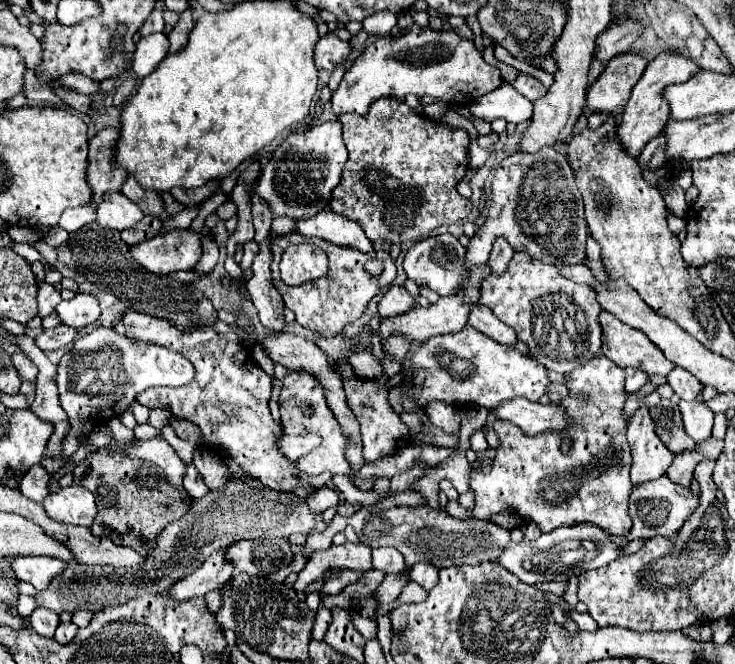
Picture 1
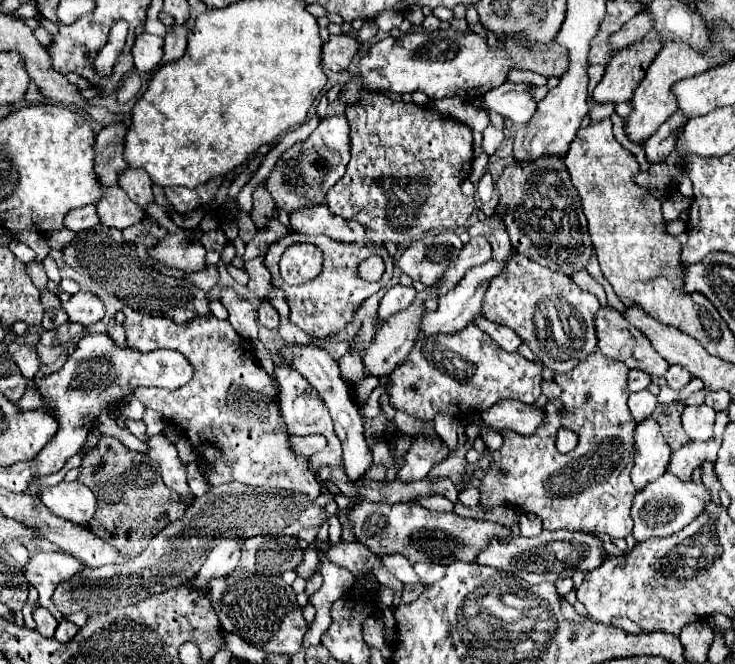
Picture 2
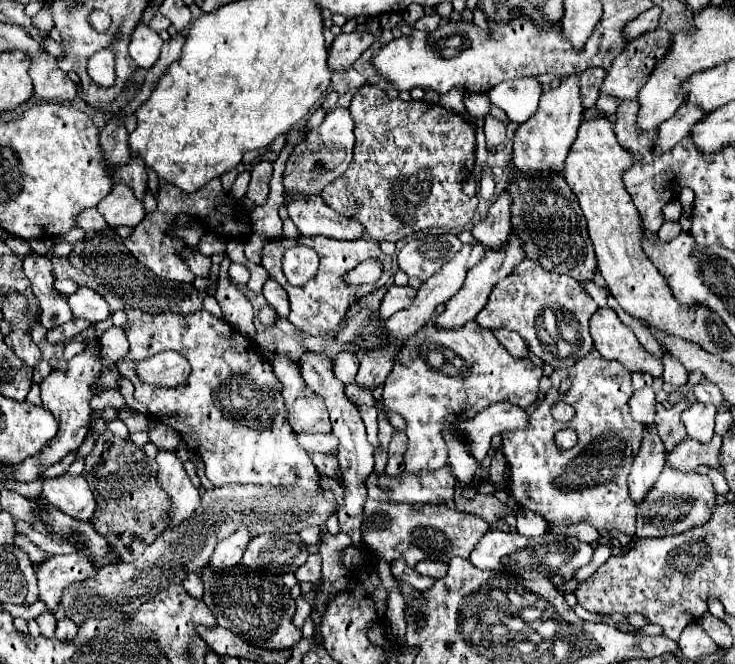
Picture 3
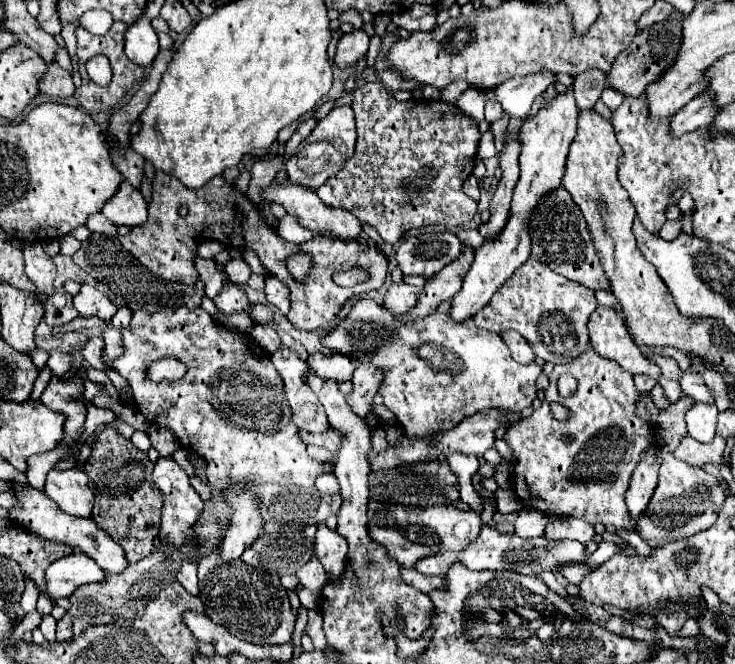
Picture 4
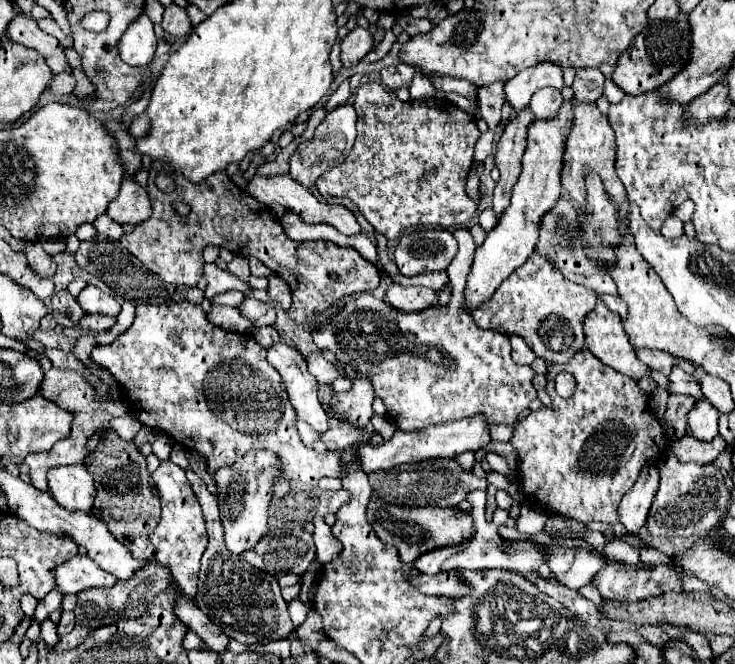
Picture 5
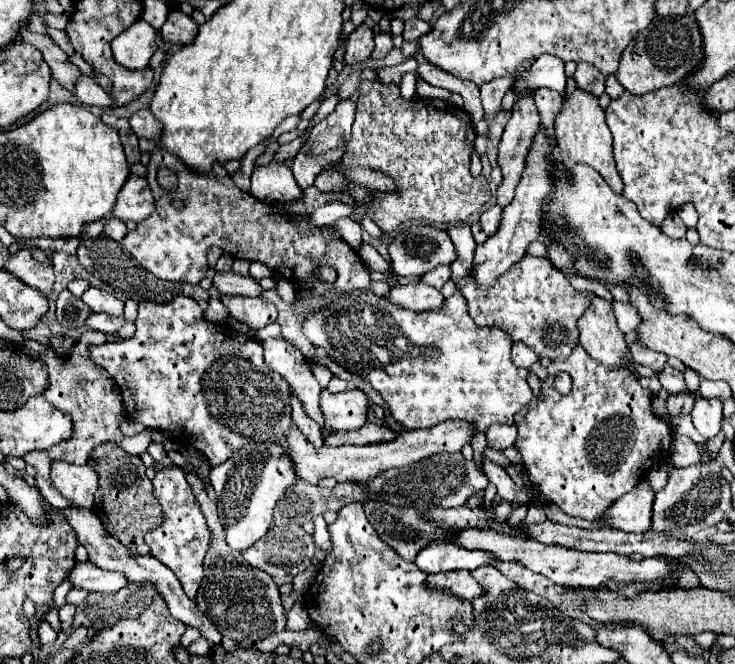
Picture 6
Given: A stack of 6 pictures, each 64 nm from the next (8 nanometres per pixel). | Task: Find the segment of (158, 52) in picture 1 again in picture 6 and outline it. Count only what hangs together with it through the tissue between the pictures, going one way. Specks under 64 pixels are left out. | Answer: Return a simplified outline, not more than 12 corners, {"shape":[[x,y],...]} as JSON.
{"shape":[[138,18],[112,42],[116,62],[146,68],[156,30]]}

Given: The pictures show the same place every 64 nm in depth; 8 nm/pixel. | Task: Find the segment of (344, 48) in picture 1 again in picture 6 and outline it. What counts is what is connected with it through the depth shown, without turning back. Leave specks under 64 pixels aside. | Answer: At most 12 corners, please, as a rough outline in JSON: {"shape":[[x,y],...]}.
{"shape":[[362,24],[346,40],[344,64],[364,62],[374,32]]}

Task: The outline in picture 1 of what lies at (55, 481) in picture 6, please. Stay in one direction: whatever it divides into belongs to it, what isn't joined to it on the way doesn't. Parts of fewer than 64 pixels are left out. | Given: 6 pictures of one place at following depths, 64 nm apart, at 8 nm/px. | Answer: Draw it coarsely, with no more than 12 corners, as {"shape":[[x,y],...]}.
{"shape":[[84,486],[60,488],[42,506],[48,518],[90,528],[94,496]]}

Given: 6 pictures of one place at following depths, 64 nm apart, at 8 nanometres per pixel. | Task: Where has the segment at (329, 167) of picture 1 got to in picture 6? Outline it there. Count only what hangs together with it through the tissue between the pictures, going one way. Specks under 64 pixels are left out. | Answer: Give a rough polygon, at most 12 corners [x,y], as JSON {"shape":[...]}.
{"shape":[[340,100],[292,160],[300,188],[340,162],[356,104]]}

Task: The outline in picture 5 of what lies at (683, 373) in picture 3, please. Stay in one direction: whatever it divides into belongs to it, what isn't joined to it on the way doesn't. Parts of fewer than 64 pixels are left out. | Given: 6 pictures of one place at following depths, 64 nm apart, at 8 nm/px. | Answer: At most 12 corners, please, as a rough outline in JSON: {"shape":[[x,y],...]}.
{"shape":[[636,350],[636,356],[670,376],[676,358],[660,350]]}

